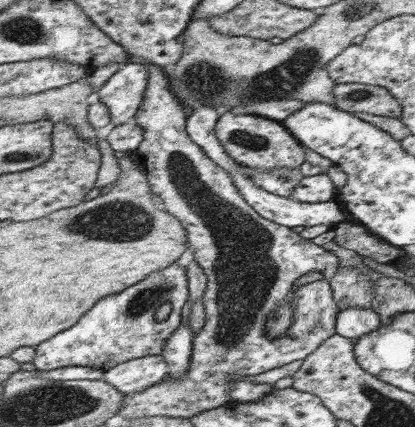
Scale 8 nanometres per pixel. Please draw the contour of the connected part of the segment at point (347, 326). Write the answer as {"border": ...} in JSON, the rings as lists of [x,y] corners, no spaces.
{"border":[[[349,308],[339,310],[336,315],[336,335],[354,341],[365,333],[380,327],[380,321],[372,309]]]}

